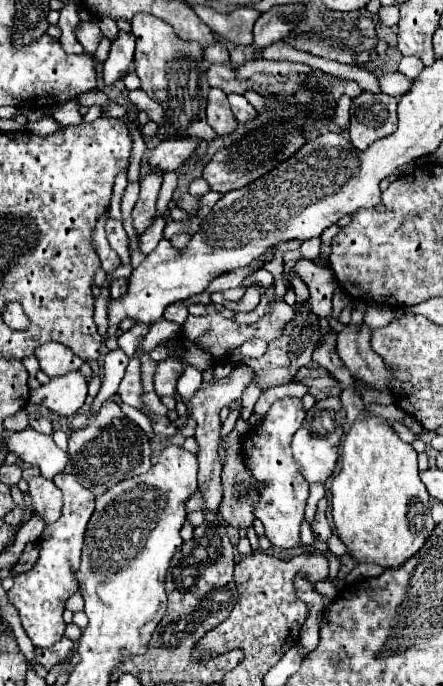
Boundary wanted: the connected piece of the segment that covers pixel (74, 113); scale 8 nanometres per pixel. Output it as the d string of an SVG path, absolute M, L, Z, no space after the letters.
M75 100L56 104L54 107L56 108L53 109L53 118L62 129L69 125L77 125L83 121L83 117L78 112L79 104Z

